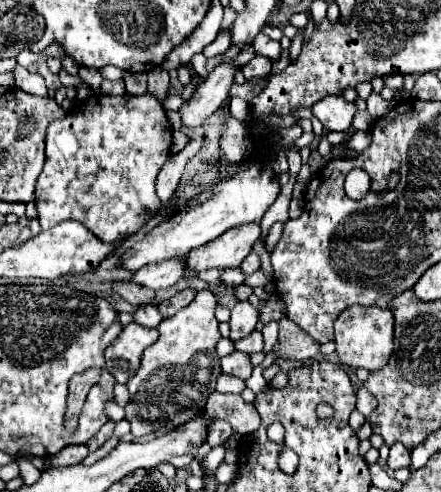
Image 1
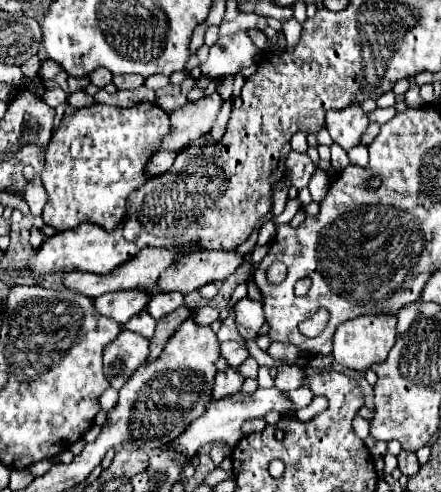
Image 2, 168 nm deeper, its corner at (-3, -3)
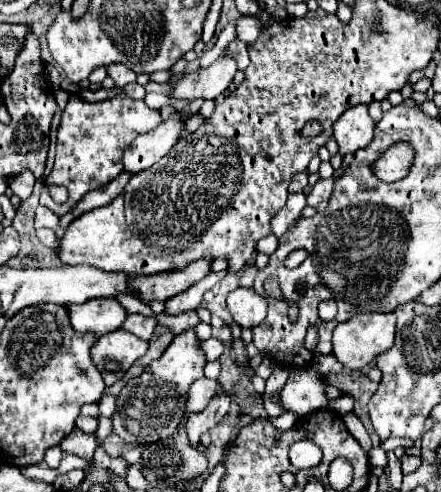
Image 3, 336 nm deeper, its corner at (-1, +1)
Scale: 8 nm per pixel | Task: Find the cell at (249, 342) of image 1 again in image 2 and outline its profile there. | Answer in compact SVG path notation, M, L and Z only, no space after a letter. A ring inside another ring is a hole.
M226 341L226 343L220 345L220 349L222 349L222 357L224 357L224 359L228 361L228 365L232 365L232 367L242 365L242 363L250 357L246 345L240 343L240 341Z

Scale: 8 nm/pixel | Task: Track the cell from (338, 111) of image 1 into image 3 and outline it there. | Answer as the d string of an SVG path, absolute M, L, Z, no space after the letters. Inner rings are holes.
M356 105L334 123L334 139L340 145L340 153L356 153L372 141L374 121L368 115L366 105Z

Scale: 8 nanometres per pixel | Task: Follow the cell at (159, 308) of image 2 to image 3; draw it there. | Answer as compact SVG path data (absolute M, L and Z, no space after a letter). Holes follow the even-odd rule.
M222 270L219 272L210 272L204 279L201 279L192 285L192 289L172 297L166 301L166 313L168 315L176 315L176 313L182 313L182 311L192 311L192 309L198 309L198 305L202 303L202 295L212 289L218 280L225 277L227 270Z

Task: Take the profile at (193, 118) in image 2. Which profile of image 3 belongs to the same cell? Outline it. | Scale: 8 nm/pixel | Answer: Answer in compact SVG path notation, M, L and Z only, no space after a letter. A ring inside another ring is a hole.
M172 117L156 127L156 131L144 133L132 141L128 151L124 151L122 163L124 171L134 175L138 171L144 171L158 163L160 157L164 157L174 143L180 139L180 133L184 131L184 119Z

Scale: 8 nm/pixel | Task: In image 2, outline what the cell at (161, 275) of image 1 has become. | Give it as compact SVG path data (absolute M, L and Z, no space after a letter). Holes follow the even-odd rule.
M114 291L114 293L106 293L94 299L94 307L98 313L116 319L118 323L126 323L130 317L134 317L136 313L140 313L146 303L148 303L148 295L146 291Z

